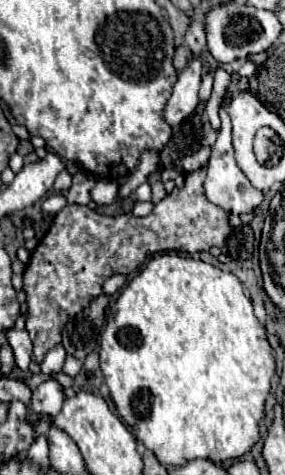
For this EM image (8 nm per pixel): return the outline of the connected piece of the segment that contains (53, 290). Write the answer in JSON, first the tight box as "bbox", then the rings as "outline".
{"bbox":[25,167,231,363],"outline":[[[205,167],[199,169],[197,173],[187,175],[185,187],[175,189],[171,195],[167,195],[163,201],[159,201],[155,205],[155,209],[143,219],[135,219],[131,215],[105,217],[85,205],[67,205],[63,211],[59,211],[55,215],[47,235],[41,239],[37,249],[31,253],[31,261],[25,269],[25,291],[27,291],[27,307],[29,307],[27,331],[33,341],[33,359],[37,363],[41,363],[41,357],[49,349],[53,349],[57,343],[61,343],[61,329],[67,323],[67,319],[81,313],[81,309],[85,309],[85,305],[89,305],[95,297],[99,297],[103,293],[101,291],[103,281],[109,279],[111,275],[115,275],[115,273],[131,275],[147,261],[147,257],[151,257],[159,251],[183,251],[183,253],[193,255],[193,253],[209,251],[211,247],[223,247],[227,235],[231,233],[231,227],[227,223],[227,213],[223,209],[217,209],[217,205],[205,201],[203,179],[205,179]]]}

